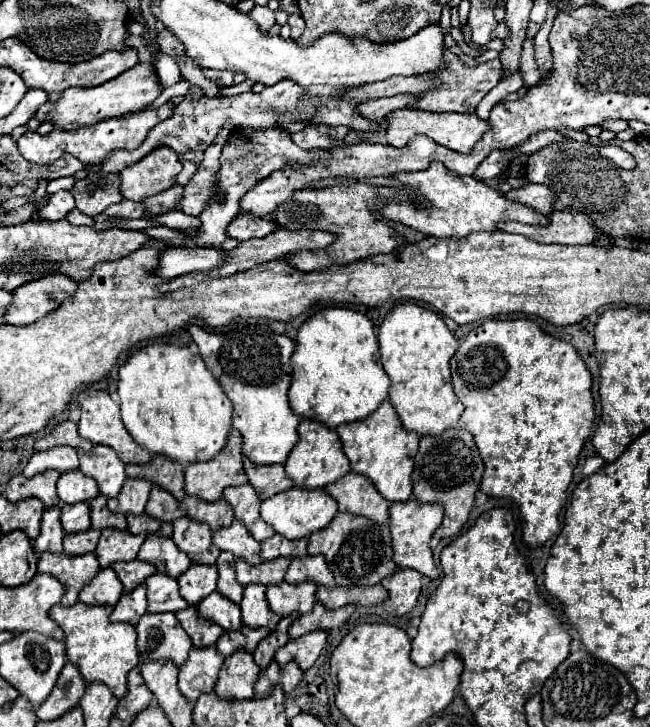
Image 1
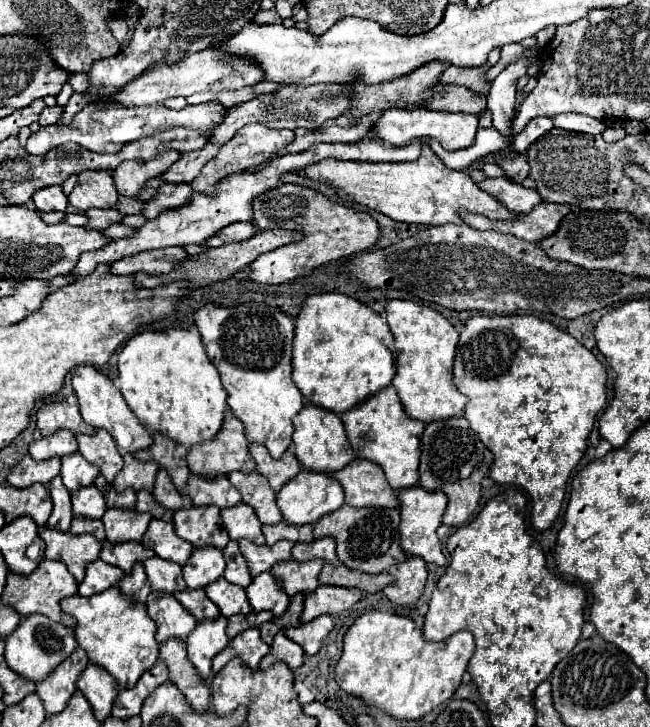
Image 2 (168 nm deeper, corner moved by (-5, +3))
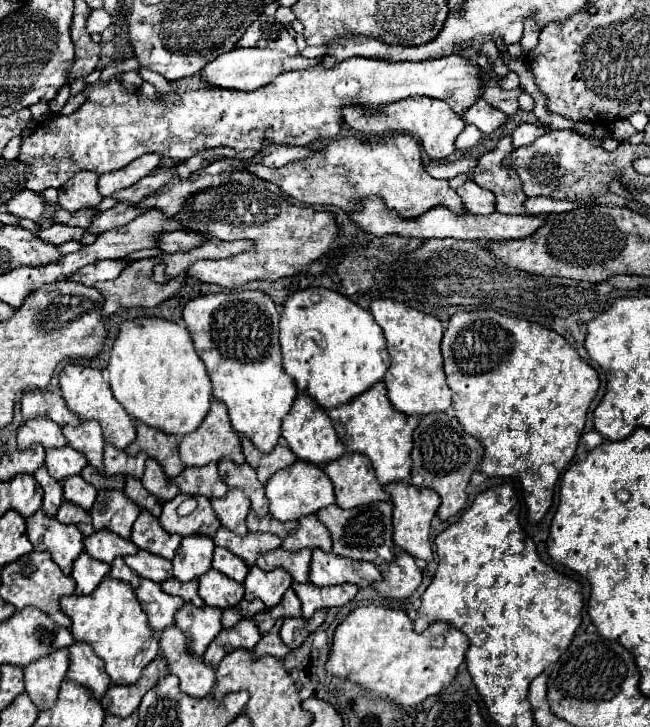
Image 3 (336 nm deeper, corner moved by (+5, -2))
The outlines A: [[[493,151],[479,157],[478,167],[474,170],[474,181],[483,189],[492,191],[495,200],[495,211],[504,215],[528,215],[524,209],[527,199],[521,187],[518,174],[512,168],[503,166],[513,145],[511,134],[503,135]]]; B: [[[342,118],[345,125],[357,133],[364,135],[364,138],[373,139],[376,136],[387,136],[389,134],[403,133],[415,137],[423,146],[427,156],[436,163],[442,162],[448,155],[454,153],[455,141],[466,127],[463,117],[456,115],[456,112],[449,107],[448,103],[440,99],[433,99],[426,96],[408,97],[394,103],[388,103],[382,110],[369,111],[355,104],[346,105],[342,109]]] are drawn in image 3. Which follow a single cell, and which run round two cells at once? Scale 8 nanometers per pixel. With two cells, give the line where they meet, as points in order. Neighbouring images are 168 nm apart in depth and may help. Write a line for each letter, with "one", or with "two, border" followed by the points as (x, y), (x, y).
A: one
B: one

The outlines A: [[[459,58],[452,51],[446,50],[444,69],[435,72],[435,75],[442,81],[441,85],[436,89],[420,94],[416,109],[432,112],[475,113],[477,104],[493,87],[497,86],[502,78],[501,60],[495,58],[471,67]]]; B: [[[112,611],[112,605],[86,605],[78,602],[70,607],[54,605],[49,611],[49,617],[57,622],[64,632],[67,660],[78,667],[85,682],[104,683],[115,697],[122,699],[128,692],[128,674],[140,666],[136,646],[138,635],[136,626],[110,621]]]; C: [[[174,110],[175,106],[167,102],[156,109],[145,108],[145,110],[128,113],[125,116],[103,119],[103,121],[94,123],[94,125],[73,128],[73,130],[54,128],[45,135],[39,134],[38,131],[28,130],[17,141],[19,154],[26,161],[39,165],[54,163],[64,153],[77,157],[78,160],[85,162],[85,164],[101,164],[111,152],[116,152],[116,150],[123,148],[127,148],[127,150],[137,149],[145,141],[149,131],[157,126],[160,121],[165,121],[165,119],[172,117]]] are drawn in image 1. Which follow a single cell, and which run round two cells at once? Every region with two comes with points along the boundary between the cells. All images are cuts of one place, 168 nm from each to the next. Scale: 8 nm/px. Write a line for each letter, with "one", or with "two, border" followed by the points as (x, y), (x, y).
A: one
B: one
C: one

